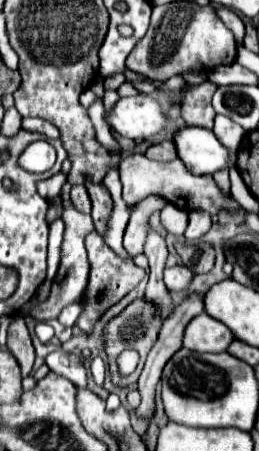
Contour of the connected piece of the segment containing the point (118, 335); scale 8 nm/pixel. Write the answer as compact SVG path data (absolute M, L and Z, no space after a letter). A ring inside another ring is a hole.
M136 298L132 304L128 304L118 316L114 316L106 328L104 328L104 350L108 354L108 370L110 370L110 378L112 378L112 384L118 386L118 388L128 388L132 384L136 384L138 376L140 376L140 370L142 370L142 364L148 356L148 350L154 346L156 338L158 338L158 332L160 332L160 326L162 326L162 316L160 316L160 310L146 298ZM126 348L132 348L140 354L140 366L138 370L128 376L128 378L122 378L118 374L118 368L116 368L116 356L126 350Z

